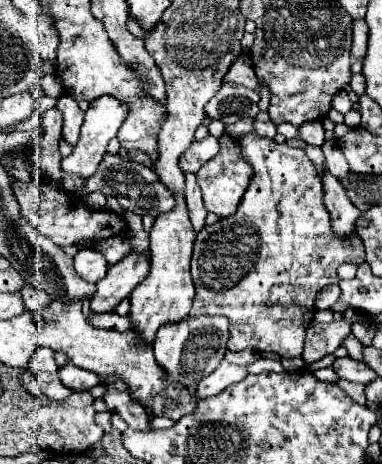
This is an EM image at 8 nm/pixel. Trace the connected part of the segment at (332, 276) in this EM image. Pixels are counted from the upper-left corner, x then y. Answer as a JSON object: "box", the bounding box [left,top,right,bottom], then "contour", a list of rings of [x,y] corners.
{"box":[189,132,365,358],"contour":[[[255,132],[235,138],[243,158],[253,168],[253,178],[241,204],[233,216],[219,218],[215,224],[197,232],[191,276],[197,288],[189,316],[223,314],[229,318],[229,344],[231,352],[251,348],[255,352],[277,352],[281,358],[295,358],[303,352],[305,330],[315,316],[315,296],[329,284],[339,284],[337,268],[341,264],[361,264],[365,260],[363,242],[355,232],[347,240],[335,238],[331,232],[331,214],[323,204],[323,186],[315,164],[301,148],[277,144],[271,138],[259,138]]]}

